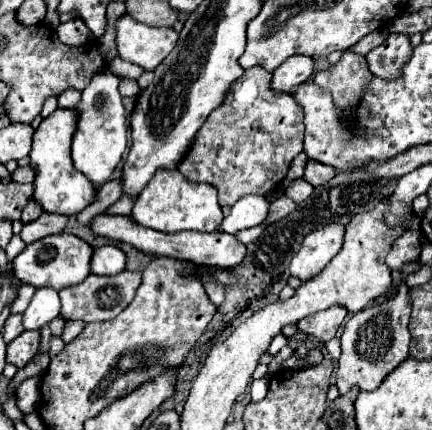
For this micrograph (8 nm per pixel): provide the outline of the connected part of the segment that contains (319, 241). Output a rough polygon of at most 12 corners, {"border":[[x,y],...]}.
{"border":[[343,224],[305,236],[289,264],[307,282],[341,250]]}

